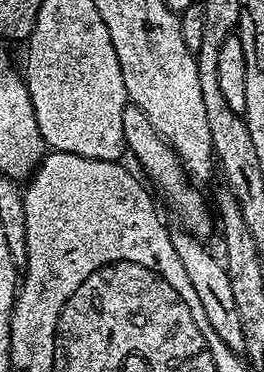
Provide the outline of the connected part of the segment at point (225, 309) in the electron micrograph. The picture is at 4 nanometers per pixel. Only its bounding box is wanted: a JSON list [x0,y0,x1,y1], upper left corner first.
[169,229,244,351]

